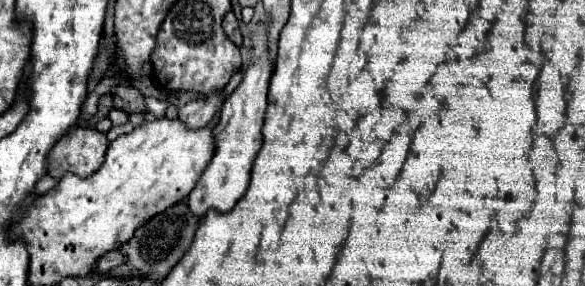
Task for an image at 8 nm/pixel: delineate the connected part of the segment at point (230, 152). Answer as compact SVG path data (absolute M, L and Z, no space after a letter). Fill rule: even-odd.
M263 22L253 32L251 64L245 70L243 82L223 104L221 120L213 130L213 138L215 138L213 158L205 168L201 180L197 182L197 186L187 198L187 206L197 218L203 218L207 210L217 210L221 214L229 212L249 186L251 166L261 148L261 126L267 110L267 92L269 92L269 78L271 78L271 66L267 60L267 30L269 30L269 22Z

